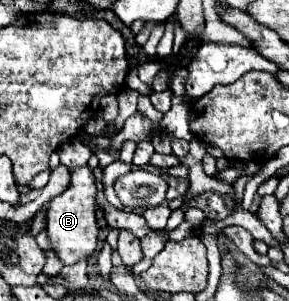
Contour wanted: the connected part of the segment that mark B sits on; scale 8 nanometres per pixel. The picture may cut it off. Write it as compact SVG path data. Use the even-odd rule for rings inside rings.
M85 165L85 167L79 167L79 169L71 171L69 189L49 203L49 209L45 213L45 219L47 219L45 231L47 231L47 237L49 237L51 249L57 253L57 257L63 265L79 263L79 261L87 259L97 249L95 191L97 191L95 189L95 177L93 177L91 169Z

